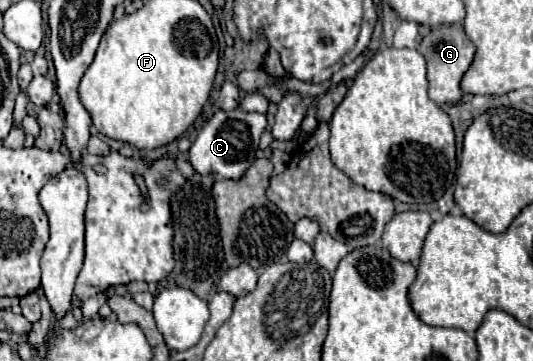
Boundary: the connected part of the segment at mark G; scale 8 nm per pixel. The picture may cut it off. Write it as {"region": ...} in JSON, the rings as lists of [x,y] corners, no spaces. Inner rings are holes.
{"region":[[[449,24],[449,26],[437,26],[431,28],[431,32],[421,40],[419,52],[427,60],[427,80],[429,80],[429,98],[435,104],[455,104],[461,100],[463,92],[459,88],[459,82],[465,74],[465,70],[471,66],[475,56],[473,42],[465,36],[463,24]]]}

